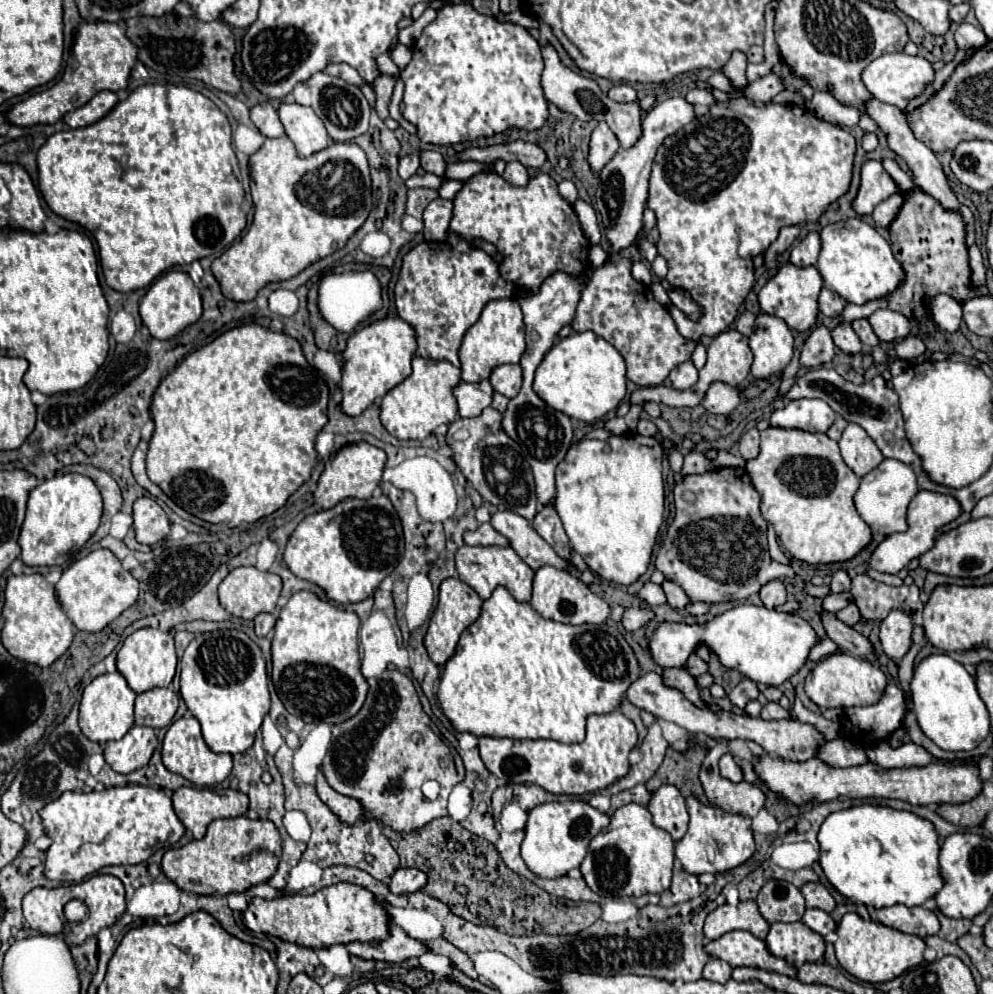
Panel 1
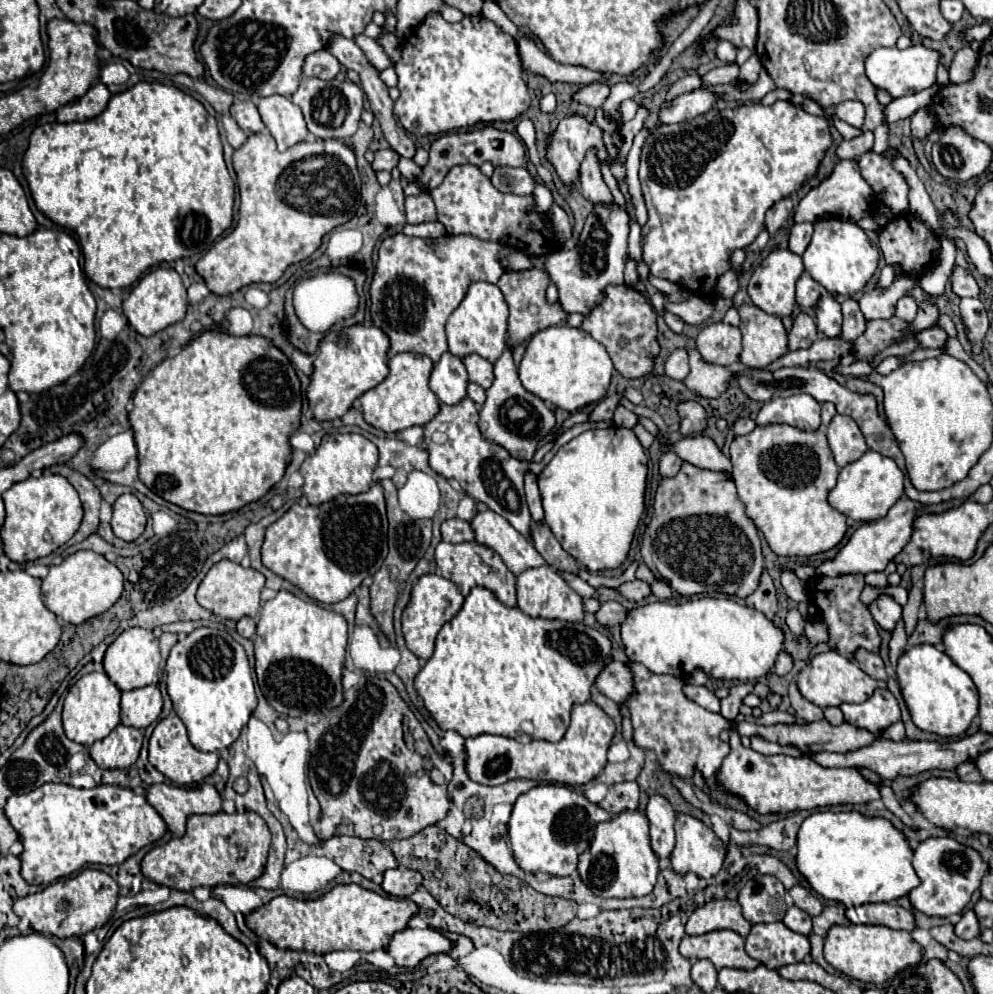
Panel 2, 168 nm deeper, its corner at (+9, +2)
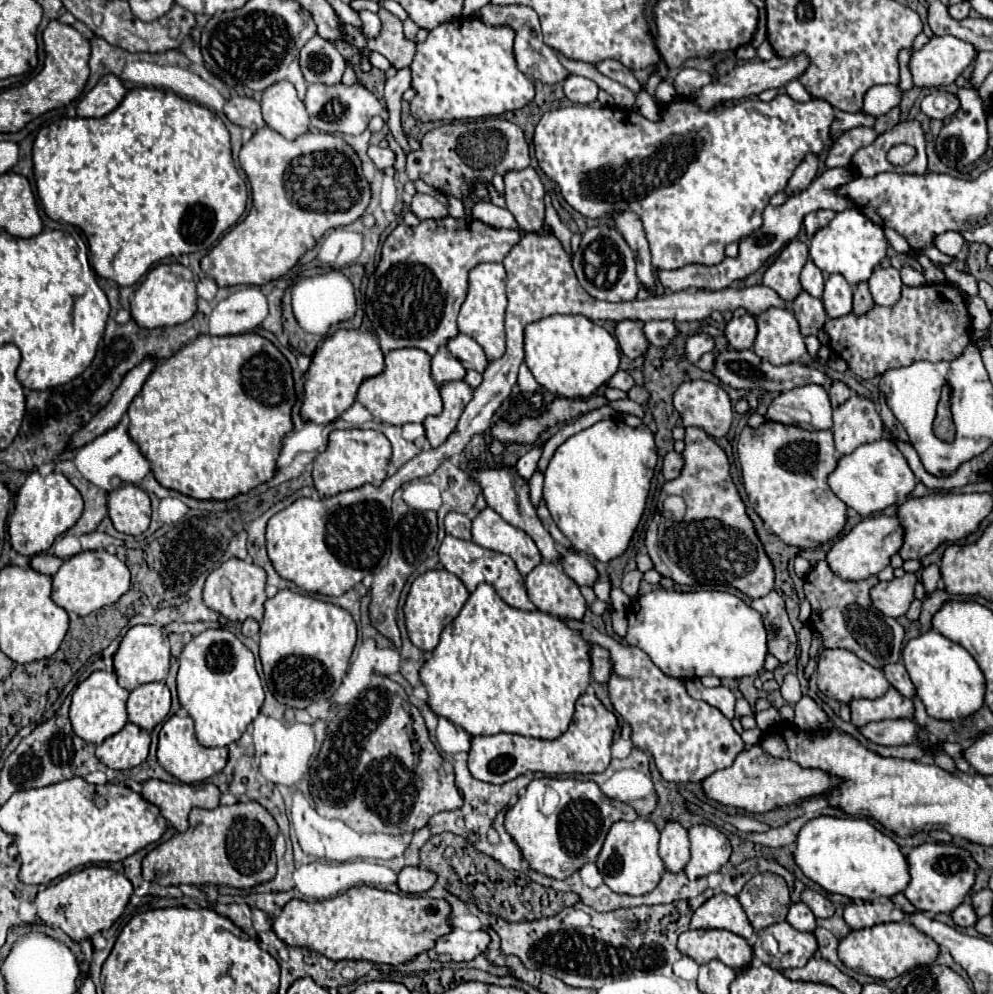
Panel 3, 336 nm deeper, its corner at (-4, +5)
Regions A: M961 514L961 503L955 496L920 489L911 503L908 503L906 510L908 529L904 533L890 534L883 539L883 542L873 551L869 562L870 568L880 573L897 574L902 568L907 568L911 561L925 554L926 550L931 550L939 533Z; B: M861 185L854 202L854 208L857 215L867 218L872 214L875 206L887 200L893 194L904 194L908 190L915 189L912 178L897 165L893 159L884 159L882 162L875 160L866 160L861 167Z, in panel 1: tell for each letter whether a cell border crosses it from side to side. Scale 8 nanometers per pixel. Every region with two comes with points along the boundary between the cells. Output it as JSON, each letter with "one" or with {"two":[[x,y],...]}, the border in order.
{"A":"one","B":{"two":[[882,162],[882,166],[893,178],[902,193]]}}

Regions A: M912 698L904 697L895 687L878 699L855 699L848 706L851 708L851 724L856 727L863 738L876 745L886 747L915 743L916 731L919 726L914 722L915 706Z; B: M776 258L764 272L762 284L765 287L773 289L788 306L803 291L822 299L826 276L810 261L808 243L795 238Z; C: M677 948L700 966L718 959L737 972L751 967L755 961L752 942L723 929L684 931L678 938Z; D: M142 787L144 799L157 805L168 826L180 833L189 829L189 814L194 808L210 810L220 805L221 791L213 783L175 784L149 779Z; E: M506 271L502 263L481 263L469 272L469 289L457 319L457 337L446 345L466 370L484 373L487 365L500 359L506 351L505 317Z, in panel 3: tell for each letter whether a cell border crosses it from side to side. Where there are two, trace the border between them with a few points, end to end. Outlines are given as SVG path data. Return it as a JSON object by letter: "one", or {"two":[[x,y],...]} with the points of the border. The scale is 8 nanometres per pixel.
{"A":{"two":[[913,720],[910,718],[899,718],[869,721],[856,728]]},"B":{"two":[[809,261],[803,266],[799,275],[799,281],[803,290]]},"C":"one","D":"one","E":{"two":[[459,333],[470,336],[481,347],[489,362]]}}

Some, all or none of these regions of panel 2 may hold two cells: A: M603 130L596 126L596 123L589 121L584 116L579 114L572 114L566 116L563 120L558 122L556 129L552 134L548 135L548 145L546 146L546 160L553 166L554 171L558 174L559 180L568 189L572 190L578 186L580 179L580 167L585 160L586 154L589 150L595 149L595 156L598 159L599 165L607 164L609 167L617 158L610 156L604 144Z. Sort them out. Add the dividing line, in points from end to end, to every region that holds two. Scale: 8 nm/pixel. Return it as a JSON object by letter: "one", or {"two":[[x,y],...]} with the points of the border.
{"A":"one"}

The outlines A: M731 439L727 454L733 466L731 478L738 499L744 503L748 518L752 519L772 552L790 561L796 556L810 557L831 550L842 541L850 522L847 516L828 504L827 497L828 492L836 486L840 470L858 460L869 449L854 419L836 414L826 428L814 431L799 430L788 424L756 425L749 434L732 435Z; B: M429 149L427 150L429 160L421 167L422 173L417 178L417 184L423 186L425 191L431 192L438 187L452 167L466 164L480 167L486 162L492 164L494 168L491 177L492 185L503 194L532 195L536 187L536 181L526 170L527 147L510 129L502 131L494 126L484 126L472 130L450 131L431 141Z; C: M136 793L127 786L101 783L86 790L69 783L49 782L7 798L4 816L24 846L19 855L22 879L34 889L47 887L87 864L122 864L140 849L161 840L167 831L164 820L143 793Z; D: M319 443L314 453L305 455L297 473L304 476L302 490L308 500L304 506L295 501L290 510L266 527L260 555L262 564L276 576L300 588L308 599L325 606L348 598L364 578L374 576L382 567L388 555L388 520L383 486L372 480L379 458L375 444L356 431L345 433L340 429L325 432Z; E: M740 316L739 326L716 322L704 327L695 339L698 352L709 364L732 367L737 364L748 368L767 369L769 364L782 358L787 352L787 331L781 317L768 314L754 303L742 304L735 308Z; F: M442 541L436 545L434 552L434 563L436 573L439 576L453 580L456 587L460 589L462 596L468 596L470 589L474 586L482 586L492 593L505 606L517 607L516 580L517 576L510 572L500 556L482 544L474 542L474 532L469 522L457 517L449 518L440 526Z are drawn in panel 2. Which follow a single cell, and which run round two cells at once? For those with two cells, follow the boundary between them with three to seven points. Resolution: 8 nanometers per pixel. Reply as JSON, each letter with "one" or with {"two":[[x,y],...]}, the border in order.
{"A":{"two":[[824,428],[829,450],[833,455],[835,464],[840,469]]},"B":{"two":[[525,167],[500,165],[494,169]]},"C":"one","D":{"two":[[373,482],[367,490],[360,493],[339,493],[332,499],[321,503],[305,503]]},"E":{"two":[[738,327],[741,336],[741,349],[738,354],[739,363]]},"F":{"two":[[442,541],[458,542],[473,541]]}}

